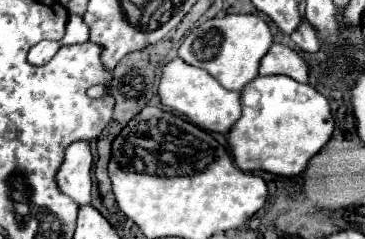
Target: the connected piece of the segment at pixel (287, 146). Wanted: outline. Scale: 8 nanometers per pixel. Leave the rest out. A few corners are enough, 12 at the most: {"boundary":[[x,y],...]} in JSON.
{"boundary":[[287,75],[241,92],[243,171],[297,177],[333,135],[327,99]]}

